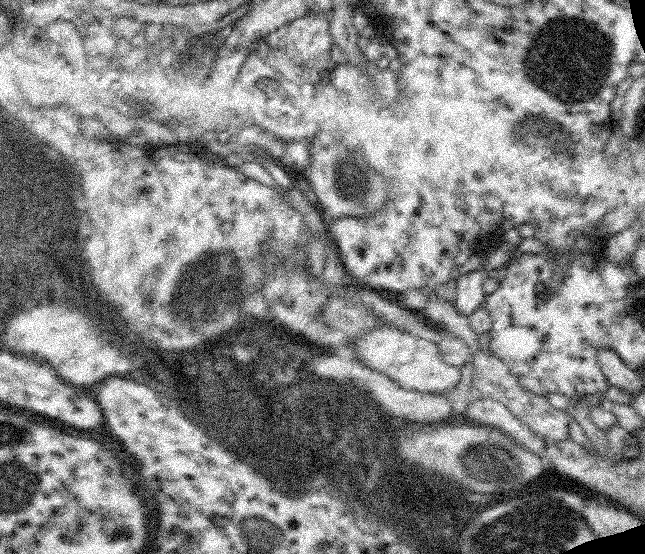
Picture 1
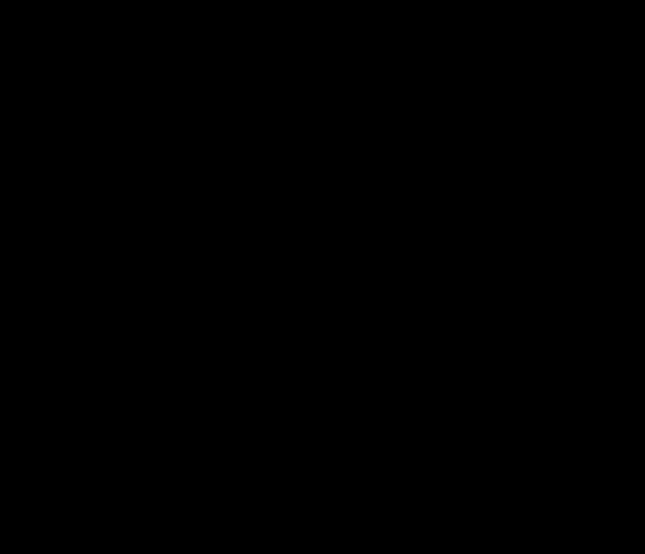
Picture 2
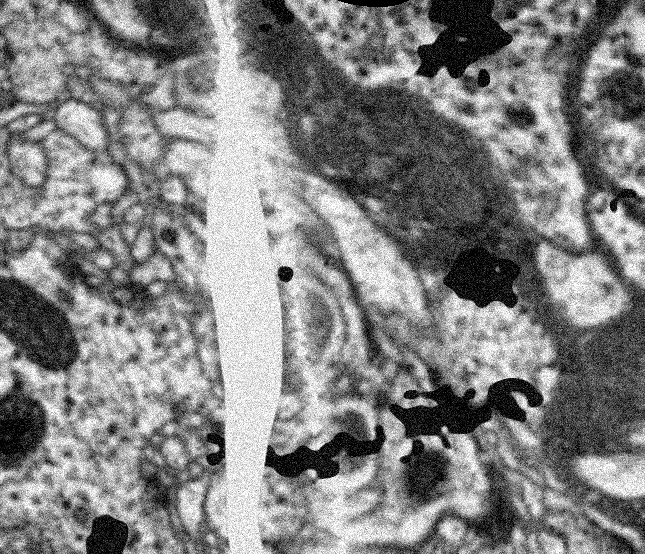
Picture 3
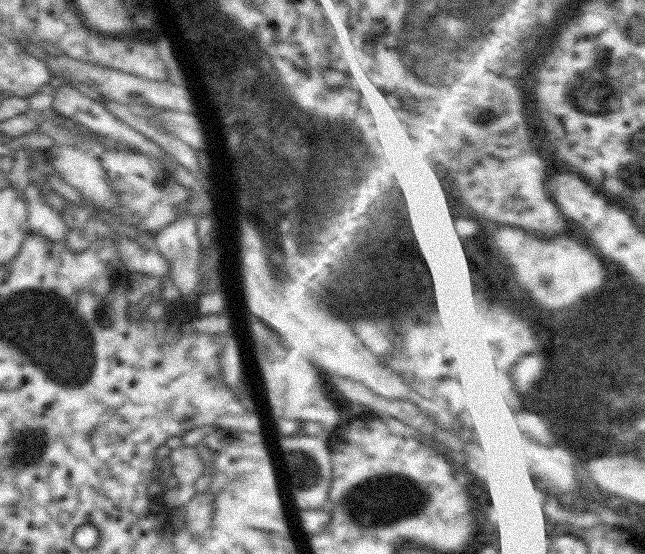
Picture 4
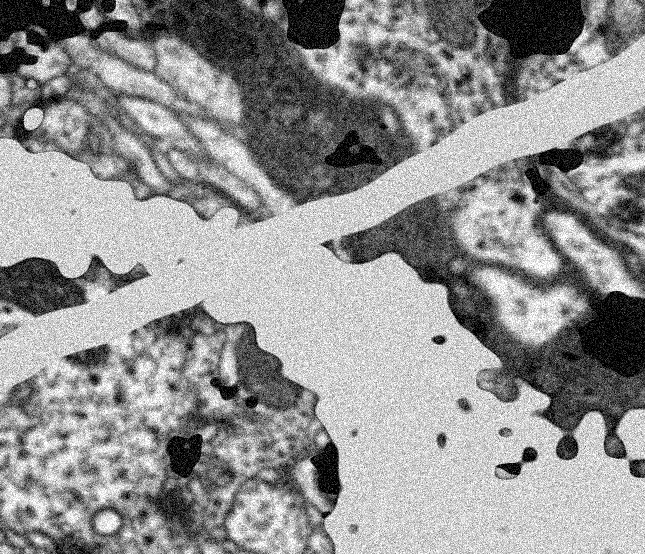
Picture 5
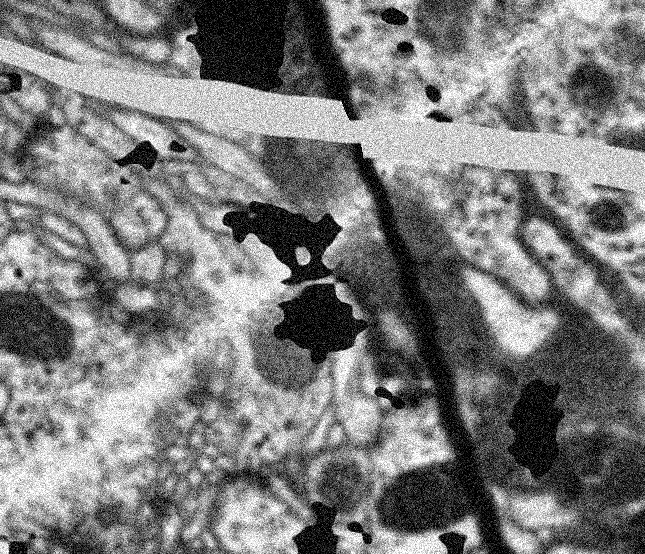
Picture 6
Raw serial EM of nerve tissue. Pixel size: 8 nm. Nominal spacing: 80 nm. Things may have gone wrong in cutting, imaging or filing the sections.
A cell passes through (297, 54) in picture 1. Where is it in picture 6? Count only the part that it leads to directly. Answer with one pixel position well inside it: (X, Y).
(250, 523)

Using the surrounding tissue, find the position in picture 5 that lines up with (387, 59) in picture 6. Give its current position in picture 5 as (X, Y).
(402, 42)

